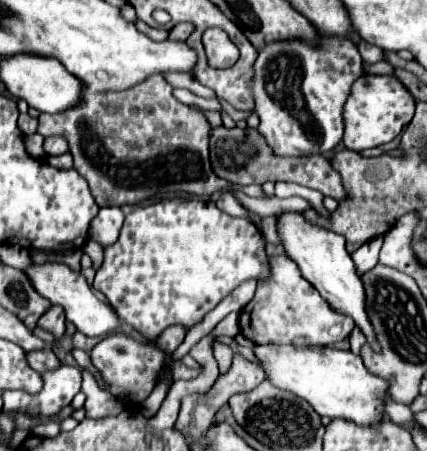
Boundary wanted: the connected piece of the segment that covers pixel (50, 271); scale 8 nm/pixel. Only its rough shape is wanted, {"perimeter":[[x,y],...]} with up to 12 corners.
{"perimeter":[[62,263],[28,267],[34,289],[64,307],[86,337],[120,333],[122,319]]}

